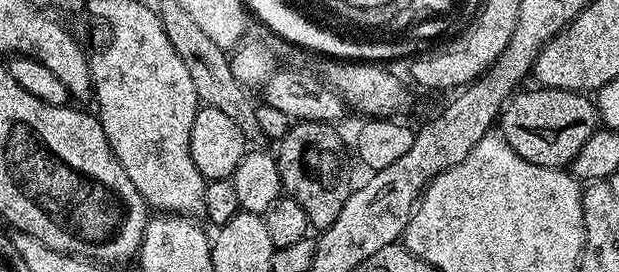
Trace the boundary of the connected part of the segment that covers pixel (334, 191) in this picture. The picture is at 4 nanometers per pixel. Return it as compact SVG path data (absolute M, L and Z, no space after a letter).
M294 122L289 132L279 140L279 147L285 152L276 156L281 190L288 198L299 201L303 213L307 213L310 228L318 232L335 225L335 217L348 201L351 194L349 175L341 163L333 159L312 159L305 151L337 151L341 147L341 135L332 123Z

